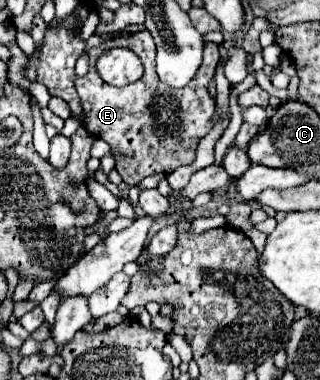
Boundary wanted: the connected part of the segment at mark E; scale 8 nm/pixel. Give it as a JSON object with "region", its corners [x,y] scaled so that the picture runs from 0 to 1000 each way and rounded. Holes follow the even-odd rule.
{"region":[[[416,89],[397,100],[366,100],[334,116],[316,116],[278,132],[284,179],[259,205],[234,211],[241,247],[253,258],[266,337],[297,358],[328,368],[347,384],[359,416],[359,447],[378,458],[384,479],[403,489],[434,484],[447,468],[478,458],[534,458],[553,437],[597,432],[622,368],[666,337],[659,305],[672,289],[672,263],[653,253],[647,226],[672,179],[684,168],[684,121],[666,111],[641,116],[634,168],[616,200],[566,237],[503,221],[484,189],[484,111],[472,89]],[[384,121],[416,132],[447,163],[447,200],[397,221],[391,232],[359,232],[328,221],[303,189],[309,137],[328,126]]]}

